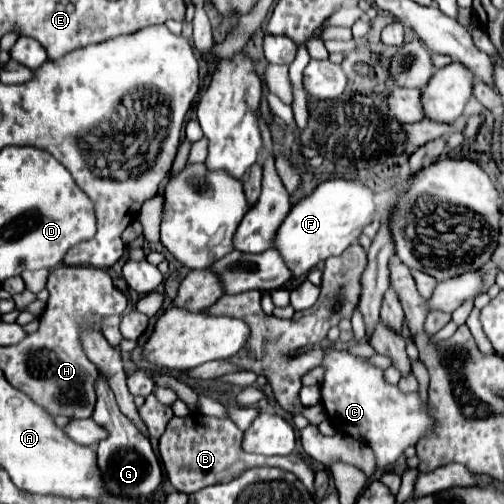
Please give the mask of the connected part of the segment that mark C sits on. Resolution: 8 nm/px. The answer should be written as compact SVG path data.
M325 349L325 379L321 385L323 407L331 415L333 427L341 433L349 433L353 439L365 443L375 451L377 467L395 463L405 447L415 445L425 431L433 429L427 407L417 393L401 393L399 387L389 385L383 379L383 371L365 363L361 357L349 355L345 349Z

